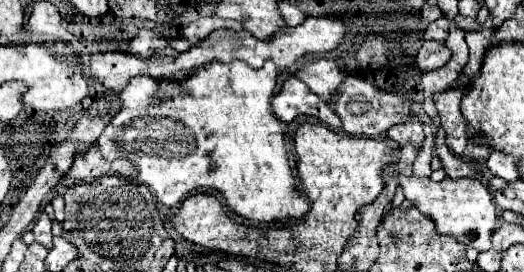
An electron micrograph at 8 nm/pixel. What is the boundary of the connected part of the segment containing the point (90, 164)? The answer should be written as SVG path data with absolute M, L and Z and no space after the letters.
M89 148L85 154L75 154L73 164L69 172L65 174L71 180L87 180L91 182L93 178L107 176L107 174L121 174L121 176L133 176L133 164L127 164L125 160L115 160L107 162L101 158L97 148Z

